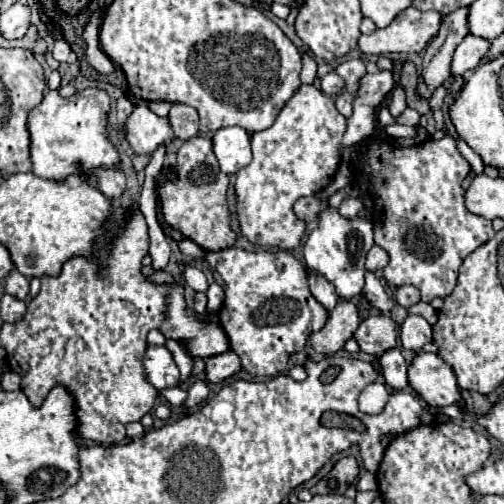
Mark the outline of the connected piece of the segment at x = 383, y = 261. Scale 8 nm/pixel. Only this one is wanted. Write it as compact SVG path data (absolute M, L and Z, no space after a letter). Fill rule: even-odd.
M373 245L367 253L367 259L365 259L365 269L367 271L381 271L385 265L389 263L389 255L385 249L381 249L379 245Z

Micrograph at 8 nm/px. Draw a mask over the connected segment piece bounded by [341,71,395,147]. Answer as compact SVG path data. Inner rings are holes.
M379 71L375 75L365 73L359 79L359 87L353 99L353 115L347 121L347 131L343 137L343 147L355 145L371 137L375 129L375 111L387 99L395 87L391 71Z

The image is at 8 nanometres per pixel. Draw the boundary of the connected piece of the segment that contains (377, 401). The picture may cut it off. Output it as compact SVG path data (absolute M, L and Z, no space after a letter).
M371 383L367 385L361 395L359 395L359 409L363 413L369 413L369 415L375 415L375 413L381 413L387 399L389 399L389 389L387 385L383 383Z

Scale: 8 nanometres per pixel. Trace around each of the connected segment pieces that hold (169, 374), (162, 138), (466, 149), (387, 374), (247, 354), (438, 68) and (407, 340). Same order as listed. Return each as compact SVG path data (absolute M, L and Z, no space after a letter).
M165 345L147 347L145 369L147 369L147 379L159 391L179 385L179 369L173 361L173 353Z
M137 105L131 117L125 121L127 141L135 155L151 155L157 147L169 145L175 135L169 123L169 117L155 115L149 107Z
M462 139L456 140L457 148L461 155L470 162L475 174L482 173L484 171L484 163L482 159L477 155Z
M397 347L379 355L379 363L381 363L383 377L385 377L389 387L403 389L409 383L407 381L407 363L405 363L405 359Z
M225 249L207 253L205 261L225 281L225 301L219 311L219 321L229 339L229 347L239 355L243 369L255 377L273 377L285 371L289 355L301 351L307 343L309 333L319 331L329 317L327 309L309 291L305 267L289 251L249 253L243 249Z
M461 7L445 15L437 37L427 45L423 57L423 71L417 85L417 95L421 99L429 99L433 91L439 85L443 85L445 79L451 75L451 59L455 47L469 35L467 15L469 15L469 7Z
M407 315L407 319L401 323L401 343L405 349L421 351L431 339L431 325L421 315Z

